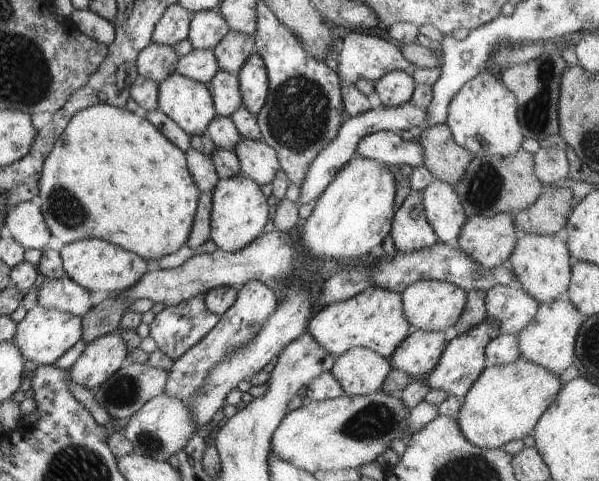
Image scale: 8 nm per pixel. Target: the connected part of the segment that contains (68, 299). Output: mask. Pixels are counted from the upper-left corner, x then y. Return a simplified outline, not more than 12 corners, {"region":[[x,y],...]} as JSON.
{"region":[[41,278],[38,305],[82,319],[91,295],[68,278]]}

